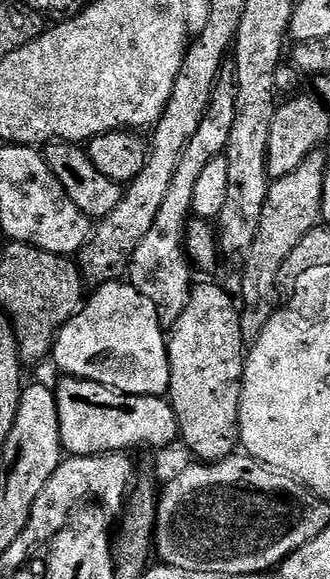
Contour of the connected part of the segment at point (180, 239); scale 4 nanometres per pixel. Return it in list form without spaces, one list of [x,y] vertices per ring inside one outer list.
[[[224,65],[219,70],[219,78],[215,81],[211,100],[201,117],[201,123],[197,125],[197,131],[181,153],[181,161],[173,173],[173,181],[169,184],[169,193],[165,193],[165,201],[161,201],[161,210],[157,212],[149,233],[141,237],[141,245],[137,245],[131,264],[126,269],[131,286],[149,297],[149,301],[153,301],[153,305],[164,316],[177,317],[185,309],[187,298],[191,294],[193,267],[185,250],[185,224],[192,214],[193,185],[197,183],[197,176],[205,169],[205,165],[226,152],[229,133],[233,133],[234,116],[235,68]]]

